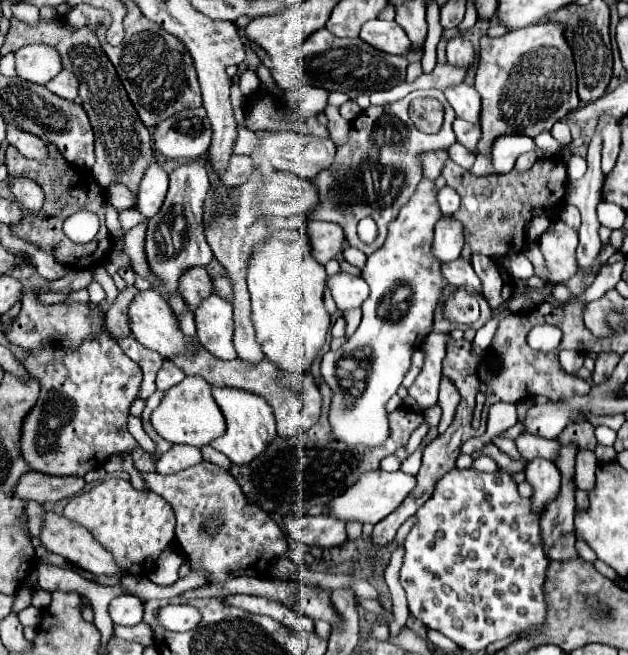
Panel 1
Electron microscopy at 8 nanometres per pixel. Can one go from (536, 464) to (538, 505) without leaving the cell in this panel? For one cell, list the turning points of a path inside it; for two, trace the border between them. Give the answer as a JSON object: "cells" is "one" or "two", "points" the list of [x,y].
{"cells":"one","points":[[537,482]]}

